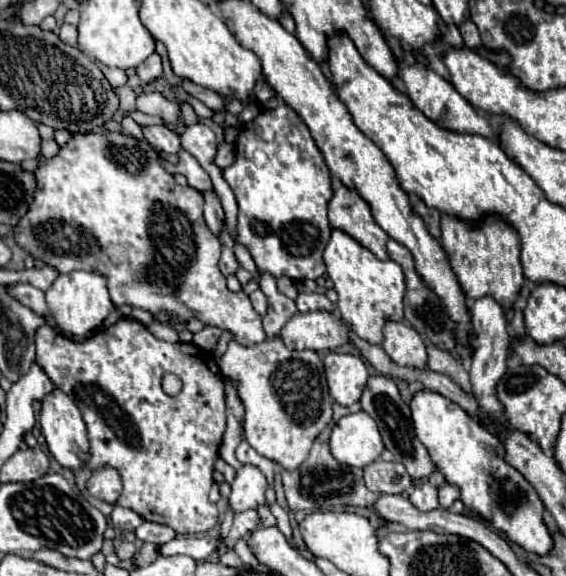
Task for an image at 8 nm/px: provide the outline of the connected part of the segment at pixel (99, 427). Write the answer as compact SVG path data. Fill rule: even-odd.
M120 318L110 328L98 332L82 344L76 344L60 334L52 326L42 326L36 332L36 362L44 368L54 386L62 388L82 412L88 428L90 458L80 472L76 472L76 486L80 494L98 508L104 516L110 516L112 506L98 502L88 494L86 482L100 464L110 464L122 474L124 490L118 498L118 506L130 508L144 520L166 524L178 534L202 534L218 522L218 508L208 500L208 492L214 484L214 462L226 430L226 404L224 404L224 378L212 352L198 348L192 342L164 342L154 338L144 324L134 318ZM174 374L182 380L178 396L168 396L162 390L162 376Z

